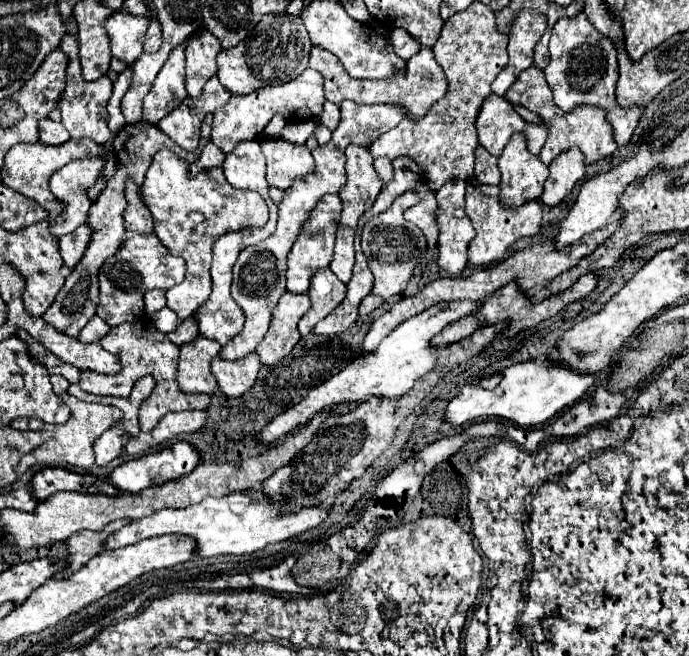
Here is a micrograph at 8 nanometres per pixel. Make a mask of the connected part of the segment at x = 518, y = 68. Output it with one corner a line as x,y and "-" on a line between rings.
531,10
519,12
509,34
508,64
491,86
491,90
497,96
505,96
519,74
533,65
535,44
539,42
547,26
545,16
539,12
531,12

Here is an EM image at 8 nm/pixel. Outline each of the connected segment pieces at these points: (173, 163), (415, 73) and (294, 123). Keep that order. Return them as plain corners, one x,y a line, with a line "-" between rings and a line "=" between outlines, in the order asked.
161,150
155,154
149,170
145,172
145,180
141,186
141,198
149,206
155,218
155,234
163,242
171,254
181,256
187,264
185,280
179,286
167,290
167,306
183,320
195,314
195,310
209,298
211,294
211,276
209,266
213,258
213,244
221,234
265,226
269,220
265,200
253,190
237,190
233,188
223,168
203,168
195,178
187,178
187,164
183,160
173,158
171,150
=
313,46
311,48
311,60
309,66
319,70
325,78
325,98
333,102
335,106
341,106
343,100
351,100
357,104
391,104
405,110
405,120
419,122
427,114
427,110
439,102
447,92
447,80
443,74
443,68
435,62
431,48
423,48
415,58
407,62
407,76
397,76
393,80
355,80
343,70
343,64
335,54
329,54
327,50
=
291,120
285,124
283,132
281,132
281,140
293,142
293,144
305,144
305,140
309,136
313,136
315,132
315,122
313,120

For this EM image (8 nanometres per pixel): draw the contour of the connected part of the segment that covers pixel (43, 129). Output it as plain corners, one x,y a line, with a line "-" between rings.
49,118
41,120
39,122
39,134
41,134
41,144
47,144
47,146
59,146
63,142
69,140
69,134
67,130
59,124
59,122
53,122

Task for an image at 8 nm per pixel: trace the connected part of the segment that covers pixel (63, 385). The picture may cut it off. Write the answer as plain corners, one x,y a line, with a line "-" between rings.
59,374
51,376
51,384
53,384
53,390
63,398
63,402
71,408
71,418
65,422
65,424
45,424
45,422
39,422
39,420
31,420
31,418
17,418
15,422
11,422
13,428
19,428
19,430
49,430
53,432
51,436
51,442
35,448
33,452
29,452
17,466
17,476
23,476
29,468
33,468
35,464
43,464
43,466
63,466
63,468
91,468
95,464
95,456
93,456
93,440
99,438
107,428
111,428
117,420
121,420
121,412
117,408
111,408
111,406
103,406
103,404
87,404
87,402
81,402
77,398
73,398
69,392
67,392
67,380

